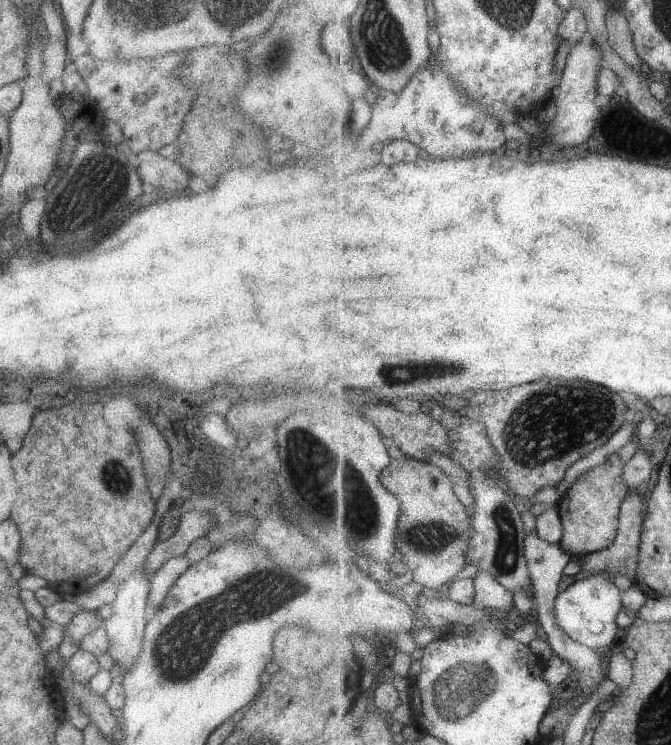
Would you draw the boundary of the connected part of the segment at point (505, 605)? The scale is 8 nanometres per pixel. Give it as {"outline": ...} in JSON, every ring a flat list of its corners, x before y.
{"outline":[[479,572,476,576,477,582,477,599,474,604,476,608,496,608,498,610,510,611,514,608,514,593,496,580,494,574,490,572]]}

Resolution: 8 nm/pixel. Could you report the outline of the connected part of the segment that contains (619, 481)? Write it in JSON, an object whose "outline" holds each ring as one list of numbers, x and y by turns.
{"outline":[[619,451,615,452,606,464,582,474,578,482,568,490,568,494,560,500,558,506,565,526,565,535,561,545,574,558,614,546,620,534,623,504,632,492,632,488,628,486,624,478,626,466,628,462,624,462]]}

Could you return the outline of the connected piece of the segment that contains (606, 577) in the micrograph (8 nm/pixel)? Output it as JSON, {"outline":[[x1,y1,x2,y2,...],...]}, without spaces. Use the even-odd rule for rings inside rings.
{"outline":[[615,572,604,574,592,574,583,580,574,582,563,593,560,593,556,601,556,616,564,630,574,640,588,645,594,650,610,647,610,644,618,638,620,627,616,618,623,611,622,591,612,582,612,578,618,578]]}

